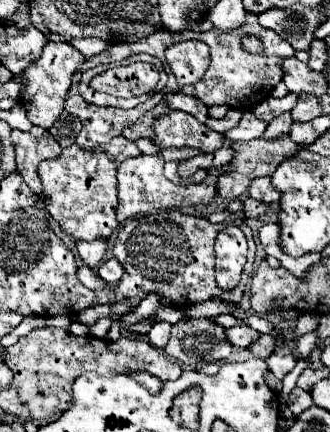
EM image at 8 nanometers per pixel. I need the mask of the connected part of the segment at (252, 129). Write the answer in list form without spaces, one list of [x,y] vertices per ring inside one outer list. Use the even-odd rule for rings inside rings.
[[[244,113],[240,123],[232,129],[228,129],[224,133],[226,139],[232,139],[232,141],[250,141],[250,139],[258,139],[262,137],[266,131],[266,123],[262,123],[260,119],[254,119],[254,113]]]

